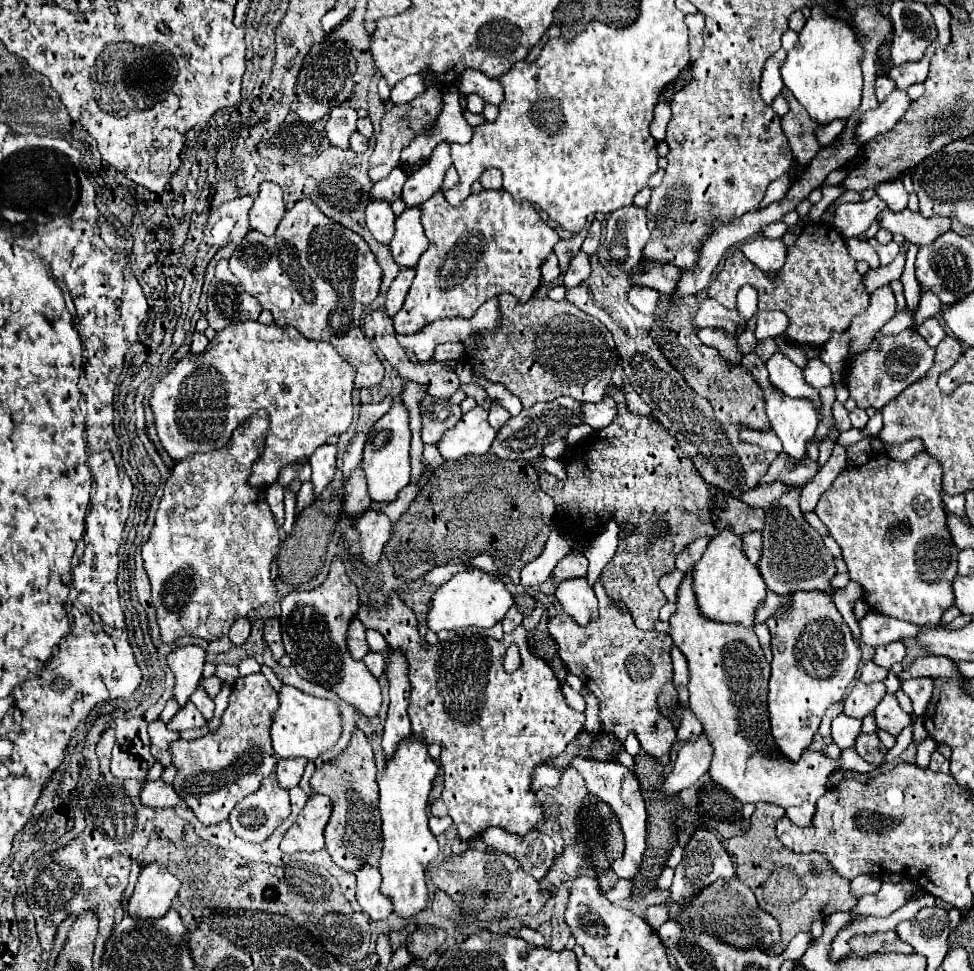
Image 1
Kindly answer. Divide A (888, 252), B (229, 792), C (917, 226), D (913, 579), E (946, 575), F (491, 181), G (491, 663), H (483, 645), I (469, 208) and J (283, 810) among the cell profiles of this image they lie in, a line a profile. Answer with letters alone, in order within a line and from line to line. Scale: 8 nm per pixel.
A
B
C
D E
F
G H
I
J

